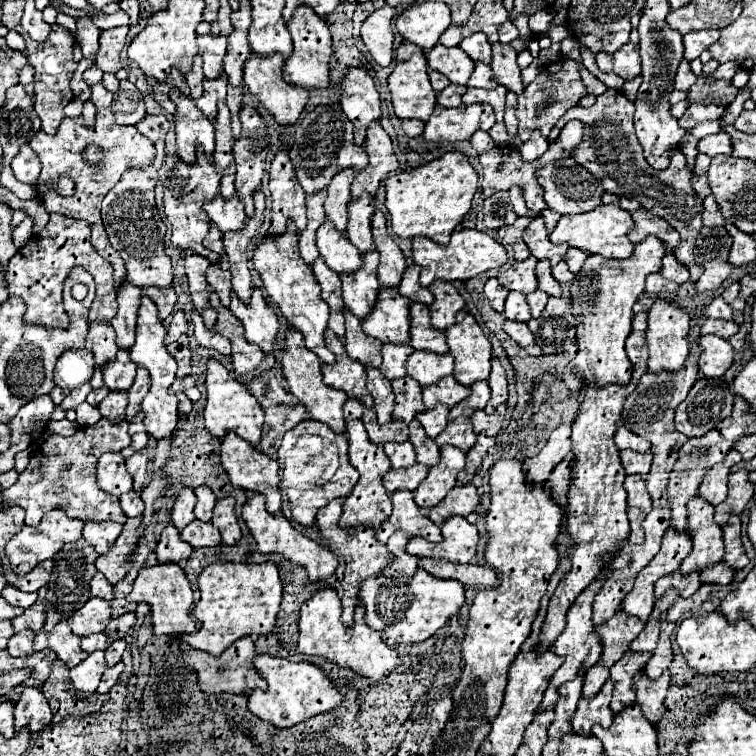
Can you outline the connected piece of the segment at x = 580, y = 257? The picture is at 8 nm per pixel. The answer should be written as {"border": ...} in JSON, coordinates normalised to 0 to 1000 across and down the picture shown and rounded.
{"border":[[[753,328],[750,331],[750,336],[745,339],[745,344],[750,347],[750,352],[753,352],[753,357],[758,360],[758,362],[763,362],[766,357],[769,357],[769,352],[771,352],[771,347],[776,344],[776,333],[771,333],[771,331],[766,331],[766,328]]]}

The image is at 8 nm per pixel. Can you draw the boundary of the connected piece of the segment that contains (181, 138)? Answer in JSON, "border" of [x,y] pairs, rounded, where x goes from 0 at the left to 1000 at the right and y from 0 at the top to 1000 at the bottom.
{"border":[[[226,116],[224,130],[234,140],[231,151],[231,172],[234,172],[234,204],[242,214],[253,217],[261,209],[261,193],[271,198],[274,206],[284,198],[282,164],[274,153],[258,140],[258,135],[239,124],[237,116]]]}

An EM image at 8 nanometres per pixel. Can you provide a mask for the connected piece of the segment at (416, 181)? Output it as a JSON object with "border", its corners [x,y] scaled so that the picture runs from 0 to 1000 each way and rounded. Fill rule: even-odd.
{"border":[[[591,201],[554,222],[515,233],[509,238],[509,251],[517,302],[528,315],[560,312],[578,323],[591,323],[597,307],[623,275],[623,265],[631,251],[631,228],[615,204]]]}

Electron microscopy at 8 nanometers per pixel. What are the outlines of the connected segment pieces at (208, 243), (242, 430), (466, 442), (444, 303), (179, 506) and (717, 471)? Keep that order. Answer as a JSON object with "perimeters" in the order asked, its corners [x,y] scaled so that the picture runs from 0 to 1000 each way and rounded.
{"perimeters":[[[[279,296],[279,304],[276,304],[274,315],[269,317],[269,323],[271,323],[271,328],[276,328],[276,331],[282,331],[282,333],[295,336],[295,315],[292,315],[292,307],[287,304],[284,296]]],[[[276,476],[274,481],[274,534],[271,534],[271,563],[274,569],[287,577],[298,579],[303,571],[311,571],[313,577],[324,579],[335,590],[343,590],[345,585],[345,563],[348,563],[348,542],[343,532],[332,524],[332,519],[324,513],[324,508],[313,505],[298,484],[292,484],[287,476]]],[[[607,550],[604,556],[591,561],[591,566],[575,579],[575,585],[578,585],[578,590],[597,587],[597,590],[610,593],[612,598],[620,598],[626,593],[626,587],[631,585],[631,577],[626,571],[623,556],[615,550]]],[[[575,370],[567,384],[575,392],[575,399],[567,405],[570,431],[578,437],[591,437],[602,429],[602,415],[615,407],[615,397],[604,381],[589,370]]],[[[250,643],[239,646],[239,651],[231,656],[231,667],[229,667],[229,675],[226,675],[226,688],[229,688],[231,698],[242,701],[242,696],[247,696],[258,685],[255,669],[258,669],[255,646],[250,646]]],[[[967,595],[962,606],[951,614],[946,614],[930,632],[925,643],[925,659],[938,664],[940,669],[954,667],[962,659],[962,630],[967,624],[967,616],[972,616],[980,608],[975,595]]]]}

